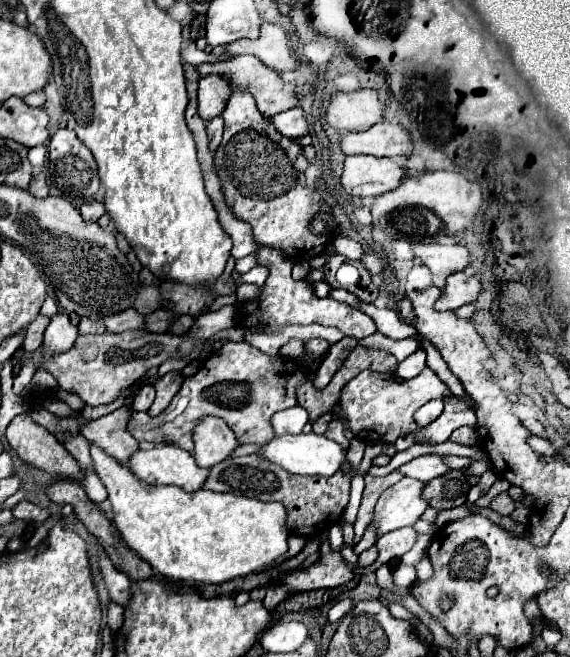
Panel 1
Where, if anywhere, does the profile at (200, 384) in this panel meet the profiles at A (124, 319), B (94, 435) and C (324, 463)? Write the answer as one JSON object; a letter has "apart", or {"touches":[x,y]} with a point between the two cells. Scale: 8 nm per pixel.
{"A":"apart","B":{"touches":[128,430]},"C":{"touches":[269,441]}}

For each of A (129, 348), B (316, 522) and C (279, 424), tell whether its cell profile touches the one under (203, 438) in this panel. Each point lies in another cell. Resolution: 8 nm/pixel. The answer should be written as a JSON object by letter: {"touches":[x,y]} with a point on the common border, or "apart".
{"A":"apart","B":{"touches":[219,462]},"C":"apart"}

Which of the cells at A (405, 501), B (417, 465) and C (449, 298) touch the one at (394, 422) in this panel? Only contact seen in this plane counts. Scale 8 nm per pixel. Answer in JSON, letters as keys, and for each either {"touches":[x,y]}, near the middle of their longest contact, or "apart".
{"A":"apart","B":"apart","C":"apart"}

